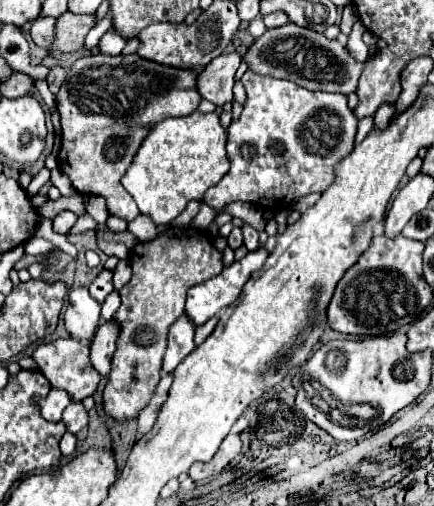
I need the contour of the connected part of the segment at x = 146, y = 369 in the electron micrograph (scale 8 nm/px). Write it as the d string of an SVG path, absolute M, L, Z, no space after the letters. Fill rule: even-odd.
M168 227L152 241L136 243L128 261L132 267L130 281L120 289L120 307L112 315L118 321L118 349L112 357L112 371L104 389L104 411L118 421L138 417L142 407L152 399L160 381L162 357L166 351L166 337L170 325L184 313L186 291L224 269L222 253L214 247L208 235L196 227Z

